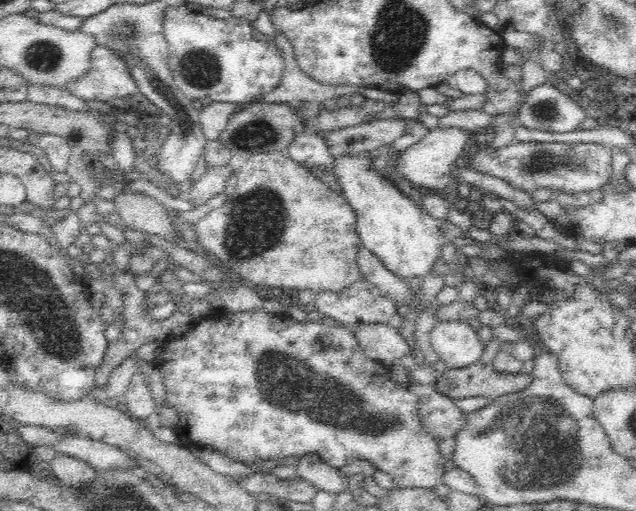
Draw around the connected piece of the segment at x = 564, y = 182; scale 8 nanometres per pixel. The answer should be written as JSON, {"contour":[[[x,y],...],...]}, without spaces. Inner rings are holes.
{"contour":[[[519,142],[506,148],[495,150],[473,150],[464,161],[469,168],[487,172],[509,182],[513,188],[523,190],[530,195],[538,188],[550,188],[563,192],[601,191],[612,176],[613,148],[601,144],[561,142]]]}

